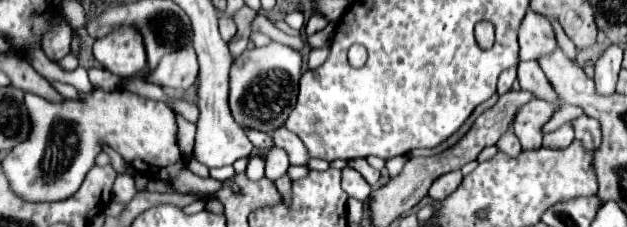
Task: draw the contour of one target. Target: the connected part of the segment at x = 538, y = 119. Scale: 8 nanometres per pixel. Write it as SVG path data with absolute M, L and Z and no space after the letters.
M532 98L524 108L520 108L520 112L516 112L512 132L518 136L522 150L536 150L542 146L542 126L556 110L554 104Z

